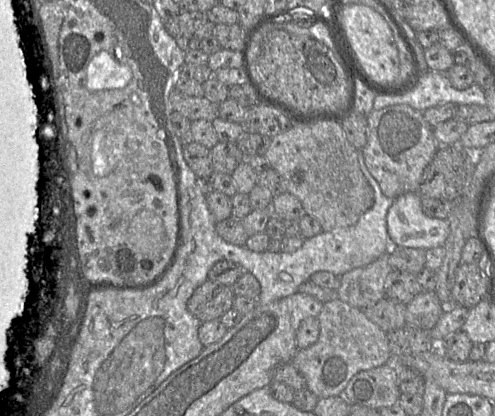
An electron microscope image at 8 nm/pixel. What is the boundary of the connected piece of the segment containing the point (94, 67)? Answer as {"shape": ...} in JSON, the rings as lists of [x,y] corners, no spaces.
{"shape":[[[100,51],[88,65],[87,88],[91,92],[122,89],[132,76],[131,68],[118,60],[115,51]]]}

